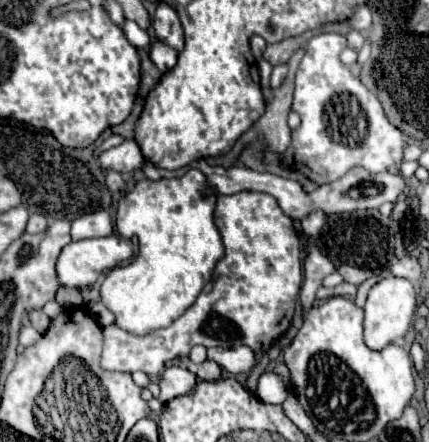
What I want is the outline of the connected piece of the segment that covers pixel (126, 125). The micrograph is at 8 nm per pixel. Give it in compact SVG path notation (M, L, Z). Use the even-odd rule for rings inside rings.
M138 102L138 104L134 106L132 114L130 114L122 124L112 126L112 132L114 132L114 134L120 134L120 136L124 136L124 138L134 138L134 124L136 124L136 120L138 120L138 116L140 116L140 110L142 110L142 102Z

